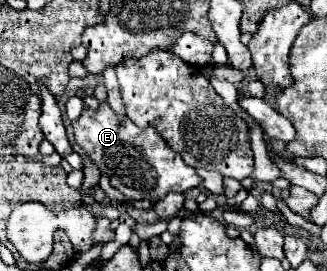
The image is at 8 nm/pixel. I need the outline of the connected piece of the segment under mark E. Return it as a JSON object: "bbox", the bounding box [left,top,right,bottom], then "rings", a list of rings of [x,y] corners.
{"bbox":[73,104,203,200],"rings":[[[101,104],[97,112],[85,108],[83,114],[73,120],[73,136],[91,162],[109,174],[111,186],[129,200],[159,200],[169,192],[185,194],[203,182],[197,172],[165,144],[155,128],[139,128],[127,120],[127,116],[117,116],[107,104]]]}

